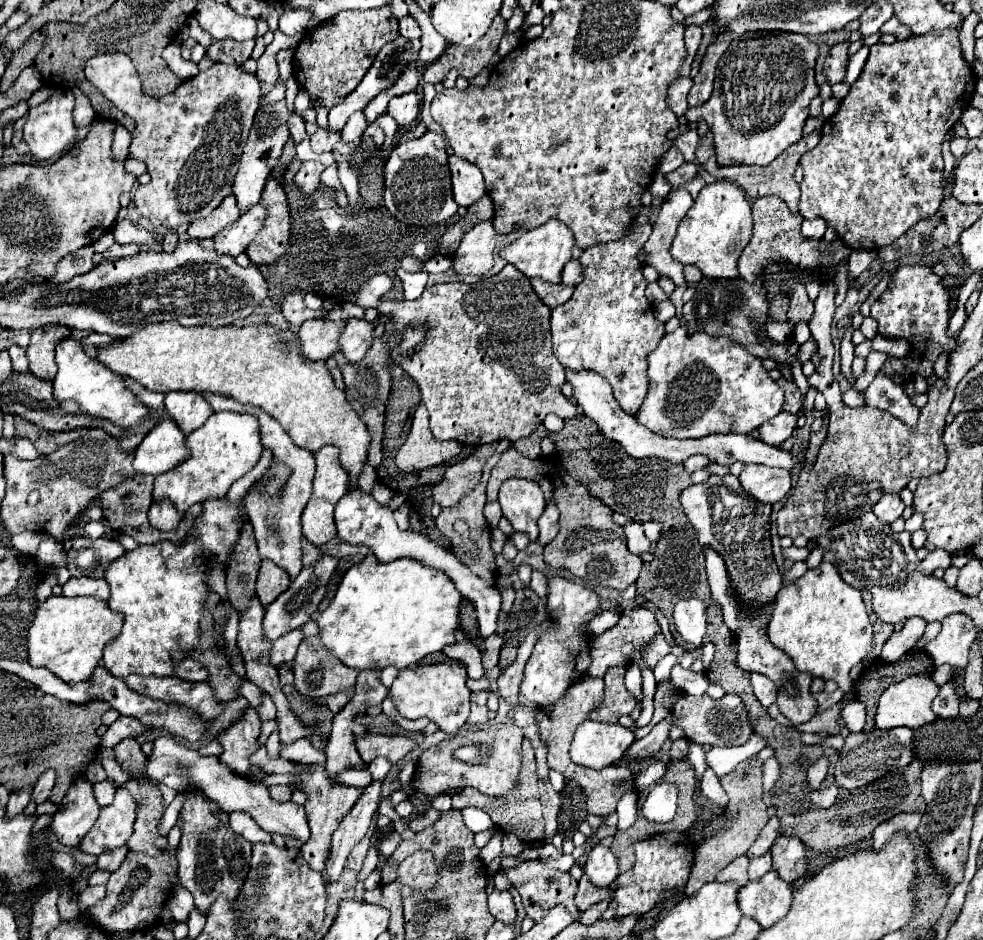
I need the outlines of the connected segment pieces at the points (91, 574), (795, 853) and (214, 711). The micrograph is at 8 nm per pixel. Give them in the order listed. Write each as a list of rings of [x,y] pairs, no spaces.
[[[76,538],[68,550],[68,570],[74,578],[104,578],[108,564],[124,556],[124,546],[108,538]]]
[[[778,836],[772,846],[774,870],[786,880],[794,882],[806,872],[806,846],[798,838]]]
[[[132,674],[126,678],[130,690],[162,700],[174,702],[200,712],[200,718],[212,720],[222,714],[222,704],[216,700],[208,682],[186,682],[182,678],[158,678],[158,676],[138,676]]]

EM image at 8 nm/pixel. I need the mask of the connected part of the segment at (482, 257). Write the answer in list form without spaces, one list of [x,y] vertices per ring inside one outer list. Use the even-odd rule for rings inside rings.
[[[492,220],[476,224],[468,234],[464,234],[460,248],[452,254],[454,270],[458,274],[484,274],[494,266],[492,252],[498,242],[506,236],[494,230]]]

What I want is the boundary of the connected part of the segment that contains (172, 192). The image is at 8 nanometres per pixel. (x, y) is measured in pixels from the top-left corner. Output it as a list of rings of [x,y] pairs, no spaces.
[[[98,54],[86,62],[86,78],[124,114],[132,116],[136,128],[132,132],[130,156],[148,164],[152,182],[140,186],[134,194],[134,206],[156,228],[178,228],[180,224],[192,224],[206,218],[220,202],[232,192],[232,180],[238,172],[242,148],[246,144],[254,114],[260,106],[260,82],[254,74],[242,70],[242,66],[214,63],[198,76],[184,80],[174,92],[164,98],[152,98],[140,92],[140,80],[136,80],[136,68],[126,54]]]

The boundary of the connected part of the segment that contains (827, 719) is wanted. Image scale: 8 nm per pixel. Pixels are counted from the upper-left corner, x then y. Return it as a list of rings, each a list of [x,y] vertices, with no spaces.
[[[838,702],[836,706],[832,706],[830,710],[822,712],[822,714],[816,714],[812,720],[804,722],[804,724],[796,726],[796,728],[804,732],[818,732],[818,730],[830,730],[832,734],[838,734],[840,726],[838,726],[838,716],[840,716],[840,710],[844,708],[844,702]]]

